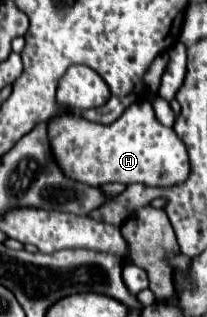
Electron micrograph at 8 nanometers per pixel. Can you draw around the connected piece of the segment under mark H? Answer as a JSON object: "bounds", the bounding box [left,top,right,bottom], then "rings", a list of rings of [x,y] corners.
{"bounds":[49,101,189,187],"rings":[[[149,101],[138,102],[121,115],[121,119],[111,125],[91,123],[77,115],[61,115],[49,121],[49,141],[55,151],[55,159],[63,167],[63,173],[79,179],[89,185],[105,185],[105,183],[145,183],[153,187],[169,187],[177,181],[183,181],[189,175],[189,159],[187,149],[173,129],[163,127],[157,119]]]}

